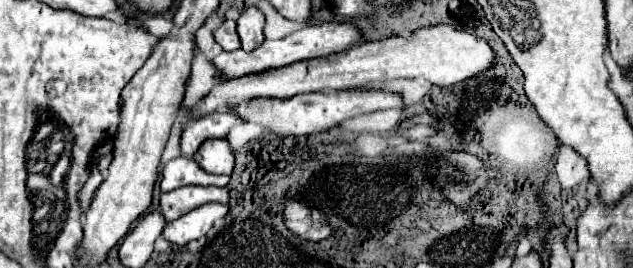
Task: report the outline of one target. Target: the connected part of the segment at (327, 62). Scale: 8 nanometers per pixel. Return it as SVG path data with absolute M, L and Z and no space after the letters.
M438 23L432 27L416 29L410 37L388 37L380 41L356 43L344 53L334 53L328 57L306 59L302 63L292 63L290 67L278 67L274 71L264 71L262 75L242 75L242 79L232 79L230 83L218 83L204 95L192 109L188 109L186 119L198 119L198 115L210 115L214 111L230 111L250 99L290 99L298 93L314 91L334 91L366 87L372 81L394 81L394 79L416 79L422 77L438 87L452 87L466 79L478 77L496 65L494 49L476 35L456 29L450 23Z

